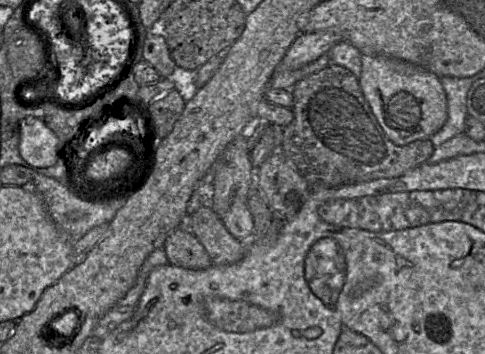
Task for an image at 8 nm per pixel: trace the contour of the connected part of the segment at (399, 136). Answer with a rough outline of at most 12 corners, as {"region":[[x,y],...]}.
{"region":[[362,55],[362,93],[386,137],[431,138],[448,118],[440,77]]}

